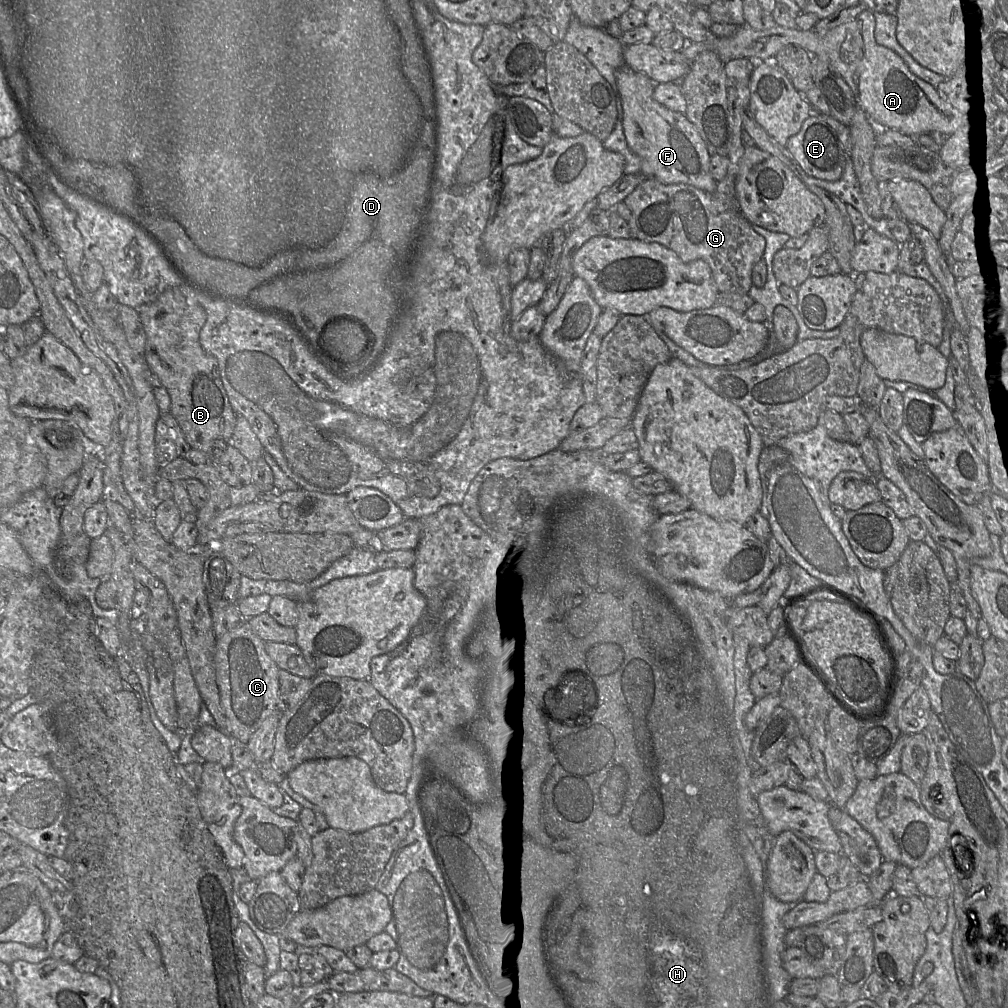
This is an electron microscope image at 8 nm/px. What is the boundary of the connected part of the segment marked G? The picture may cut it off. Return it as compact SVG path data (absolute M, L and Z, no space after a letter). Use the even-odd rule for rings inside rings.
M748 58L724 64L728 108L735 117L732 145L727 156L729 167L714 193L687 184L663 184L646 177L624 200L631 211L628 222L631 237L658 243L674 251L685 263L704 260L711 268L719 292L748 294L752 269L763 258L766 241L757 234L742 213L735 191L739 164L744 154L742 117L750 100L750 78L756 63Z

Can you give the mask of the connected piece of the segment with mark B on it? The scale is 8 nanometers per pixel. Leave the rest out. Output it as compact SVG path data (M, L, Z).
M172 287L172 289L163 292L154 302L142 305L135 308L139 314L140 321L143 325L145 335L146 335L146 345L143 352L144 359L149 366L151 372L158 380L159 385L164 387L168 392L171 400L171 405L169 409L169 414L174 417L179 428L181 429L187 444L194 450L199 450L209 456L209 462L211 460L212 452L215 448L224 448L228 443L230 443L230 438L234 432L237 414L233 411L231 404L228 399L228 395L223 387L219 371L217 360L210 354L206 353L199 342L199 335L202 327L204 326L207 318L205 309L197 303L187 303L185 297L179 291L179 287Z

